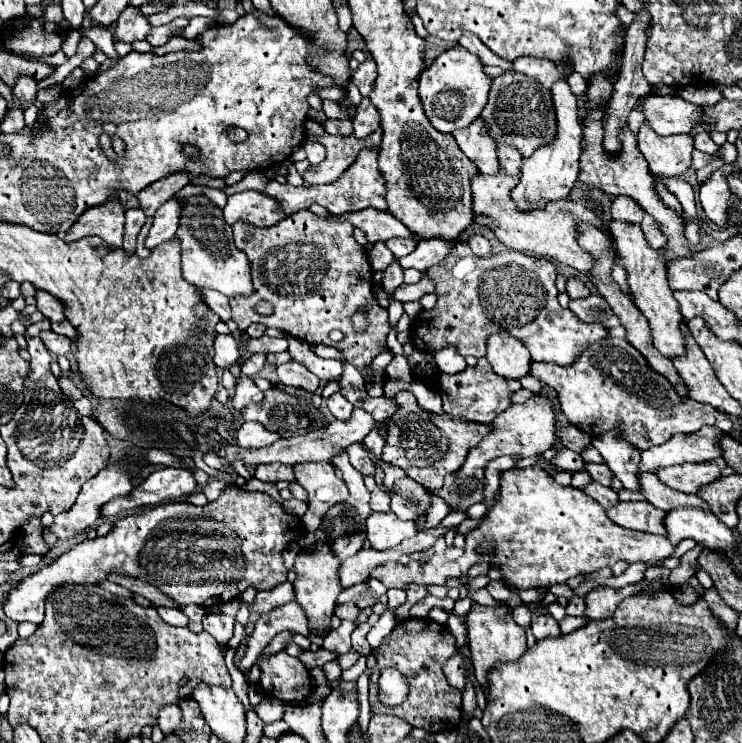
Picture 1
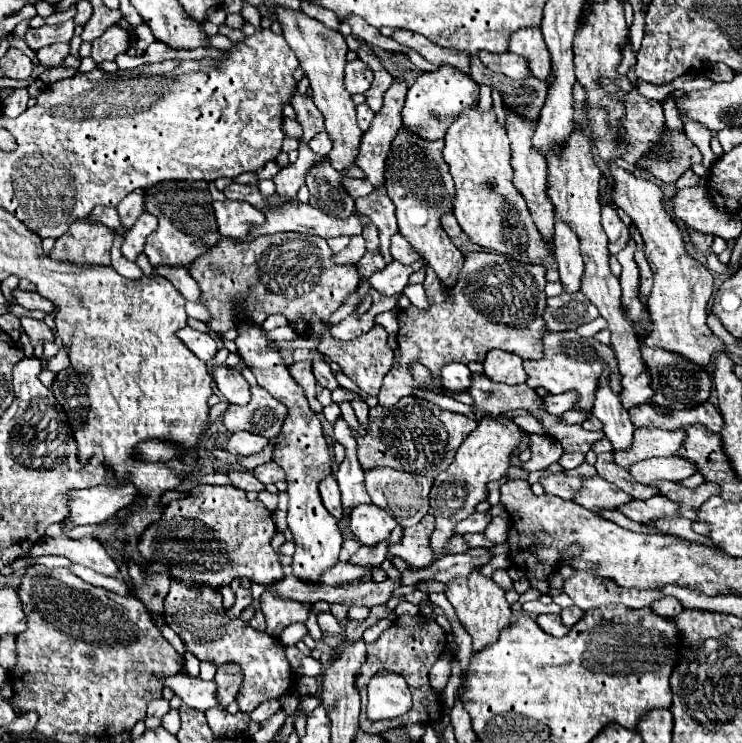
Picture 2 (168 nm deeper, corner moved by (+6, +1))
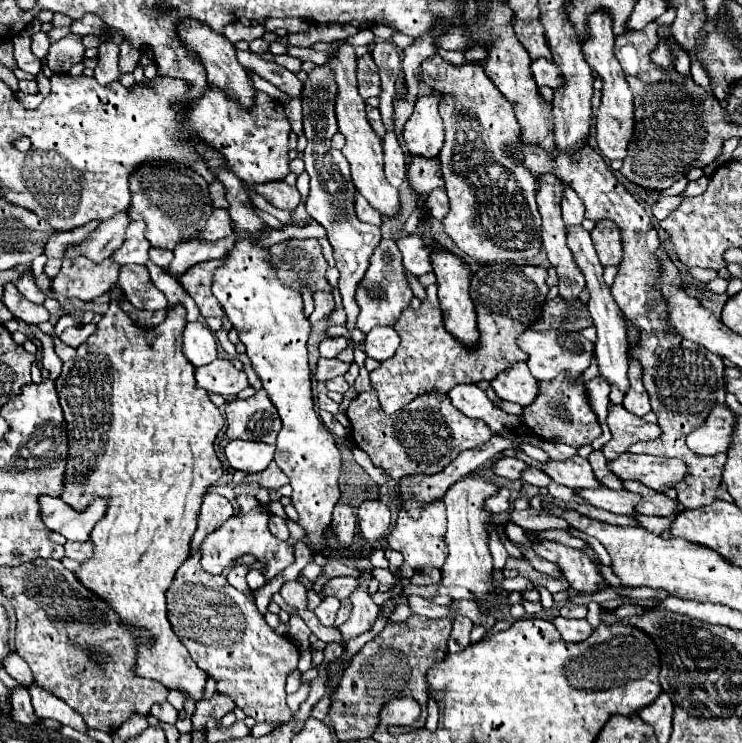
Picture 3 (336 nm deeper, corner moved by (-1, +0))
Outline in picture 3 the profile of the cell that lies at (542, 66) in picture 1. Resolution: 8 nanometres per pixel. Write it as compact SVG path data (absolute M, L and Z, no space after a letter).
M514 19L514 31L518 35L518 41L528 51L530 59L538 59L538 57L552 59L552 53L546 45L546 37L542 31L542 23L538 19L530 19L530 23L518 23L518 19Z

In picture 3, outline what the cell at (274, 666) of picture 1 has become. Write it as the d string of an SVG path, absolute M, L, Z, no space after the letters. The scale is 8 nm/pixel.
M206 493L202 503L202 513L198 519L198 529L191 541L190 557L180 565L176 571L176 577L166 591L168 599L168 621L178 635L178 639L186 645L190 657L196 661L196 665L216 681L216 691L222 695L228 695L236 707L240 707L248 717L254 717L256 723L288 723L292 719L292 713L286 705L286 677L296 669L298 665L298 647L292 639L274 633L274 629L264 621L264 615L258 611L254 603L252 593L242 593L234 589L226 577L210 575L200 565L200 545L205 537L216 530L224 521L232 516L232 505L226 497L218 493Z

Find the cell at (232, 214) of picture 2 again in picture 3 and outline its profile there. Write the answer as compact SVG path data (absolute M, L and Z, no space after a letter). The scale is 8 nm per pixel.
M214 209L208 223L206 223L206 231L202 231L200 235L194 235L194 239L202 239L202 241L218 241L230 235L230 215L226 209Z

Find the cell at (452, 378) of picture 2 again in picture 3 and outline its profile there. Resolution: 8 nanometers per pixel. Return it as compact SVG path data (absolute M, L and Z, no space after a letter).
M472 383L452 387L448 391L448 395L456 409L460 409L466 417L484 421L492 433L514 431L520 427L520 419L516 415L508 415L508 413L496 409L494 403L486 397L486 393Z

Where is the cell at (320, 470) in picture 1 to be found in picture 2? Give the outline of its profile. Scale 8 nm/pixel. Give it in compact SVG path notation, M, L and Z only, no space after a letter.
M333 474L323 478L323 482L319 482L319 494L321 494L323 506L329 510L329 514L333 514L339 520L343 516L343 512L341 512L341 494L339 494L339 484L335 482Z

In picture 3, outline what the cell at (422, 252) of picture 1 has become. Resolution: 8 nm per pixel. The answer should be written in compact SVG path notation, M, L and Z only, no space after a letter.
M402 269L388 273L390 275L382 277L380 281L370 281L366 271L356 287L354 299L360 307L356 329L360 329L364 335L370 333L370 329L376 325L394 327L414 297Z

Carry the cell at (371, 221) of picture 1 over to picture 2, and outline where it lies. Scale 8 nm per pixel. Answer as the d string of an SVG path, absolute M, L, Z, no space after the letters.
M297 200L291 202L289 206L283 206L281 210L267 210L265 216L267 222L263 226L253 226L249 238L277 232L305 232L305 234L317 234L321 238L333 238L341 234L357 236L363 232L359 212L351 214L347 222L339 222L339 218L331 218L331 214L323 214L321 210Z

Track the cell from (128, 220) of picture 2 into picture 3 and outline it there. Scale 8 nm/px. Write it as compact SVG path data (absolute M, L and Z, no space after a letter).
M126 211L114 215L108 221L102 221L80 245L68 245L64 251L64 257L76 259L76 257L84 255L94 263L102 263L122 245L128 223L130 223L130 219L128 219Z

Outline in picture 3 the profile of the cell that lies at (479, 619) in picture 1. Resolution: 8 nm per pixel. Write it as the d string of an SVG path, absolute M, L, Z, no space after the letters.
M468 475L456 481L444 495L446 511L448 511L448 557L442 567L442 585L462 585L476 595L478 603L496 603L492 595L492 555L488 551L488 533L486 523L490 513L484 511L484 499L494 495L498 487L494 483L486 483L482 477Z

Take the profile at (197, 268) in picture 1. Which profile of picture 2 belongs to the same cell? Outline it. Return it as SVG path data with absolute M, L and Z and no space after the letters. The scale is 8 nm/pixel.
M161 182L147 188L145 210L159 218L159 228L147 238L145 254L151 266L183 266L189 268L201 254L209 250L207 244L221 240L219 226L215 222L211 192L209 190L183 190L183 188L209 188L207 182Z

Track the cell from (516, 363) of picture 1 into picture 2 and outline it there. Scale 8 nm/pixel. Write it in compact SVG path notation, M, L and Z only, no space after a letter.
M489 350L483 366L485 366L485 374L493 382L523 384L527 380L527 374L523 372L523 360L517 354L505 350Z

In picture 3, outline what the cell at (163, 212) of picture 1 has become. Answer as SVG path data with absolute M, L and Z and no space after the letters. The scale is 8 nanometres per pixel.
M130 221L130 227L126 229L126 239L118 251L114 251L112 259L116 265L144 265L148 261L148 249L150 243L144 237L144 223Z

